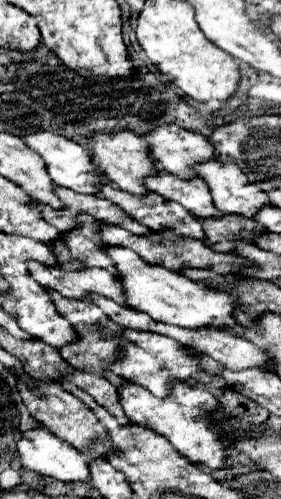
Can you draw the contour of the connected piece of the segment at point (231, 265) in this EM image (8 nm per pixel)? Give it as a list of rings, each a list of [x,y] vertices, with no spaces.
[[[99,222],[99,234],[101,240],[105,244],[119,244],[125,248],[131,248],[135,252],[139,252],[139,256],[143,256],[143,260],[151,262],[151,264],[159,264],[165,266],[169,270],[181,270],[181,268],[211,268],[217,274],[239,274],[239,268],[243,266],[243,260],[235,260],[235,256],[231,254],[219,254],[213,252],[211,248],[207,248],[201,240],[191,240],[185,236],[175,236],[173,230],[163,230],[163,232],[151,232],[147,236],[137,236],[127,232],[121,226],[115,224],[105,224]]]

